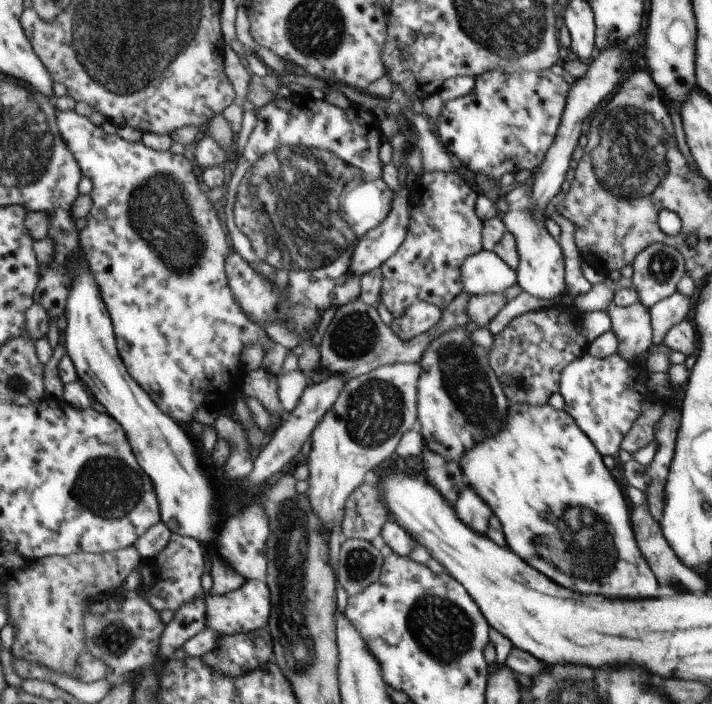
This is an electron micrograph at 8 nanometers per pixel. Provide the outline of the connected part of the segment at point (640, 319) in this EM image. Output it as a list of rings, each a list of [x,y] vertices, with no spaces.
[[[613,300],[605,308],[609,320],[611,320],[611,332],[617,338],[617,354],[631,362],[637,356],[647,356],[653,340],[653,328],[651,328],[651,314],[649,310],[637,300],[635,304],[621,308]]]

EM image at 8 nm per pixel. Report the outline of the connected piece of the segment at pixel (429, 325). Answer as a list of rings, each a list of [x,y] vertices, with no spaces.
[[[417,302],[417,304],[411,304],[403,312],[403,316],[391,320],[391,330],[395,332],[397,340],[409,342],[415,336],[421,336],[421,334],[433,330],[441,322],[441,318],[443,318],[443,314],[437,306],[433,306],[429,302]]]

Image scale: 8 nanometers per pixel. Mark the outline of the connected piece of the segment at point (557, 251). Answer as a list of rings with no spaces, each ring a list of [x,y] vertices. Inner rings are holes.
[[[515,210],[507,212],[503,218],[505,232],[511,232],[515,242],[517,242],[517,252],[519,252],[519,266],[517,266],[517,284],[521,286],[523,292],[533,294],[535,298],[551,300],[553,296],[559,296],[563,288],[561,280],[561,270],[563,270],[563,260],[561,260],[561,248],[559,244],[549,236],[549,232],[543,228],[543,222],[533,216],[529,210]]]

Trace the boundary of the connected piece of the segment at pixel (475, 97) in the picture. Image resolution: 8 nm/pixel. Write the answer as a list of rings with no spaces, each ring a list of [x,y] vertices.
[[[551,70],[521,74],[489,72],[473,80],[475,90],[469,96],[445,102],[439,118],[431,120],[435,136],[469,178],[471,174],[485,174],[499,182],[507,172],[535,172],[555,142],[571,86],[561,76],[551,74]]]

